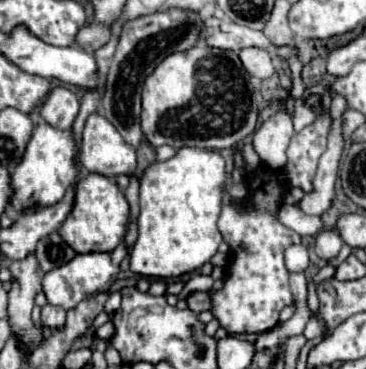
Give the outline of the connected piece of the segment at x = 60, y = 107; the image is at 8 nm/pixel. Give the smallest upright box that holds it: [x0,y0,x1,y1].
[41,87,79,131]

